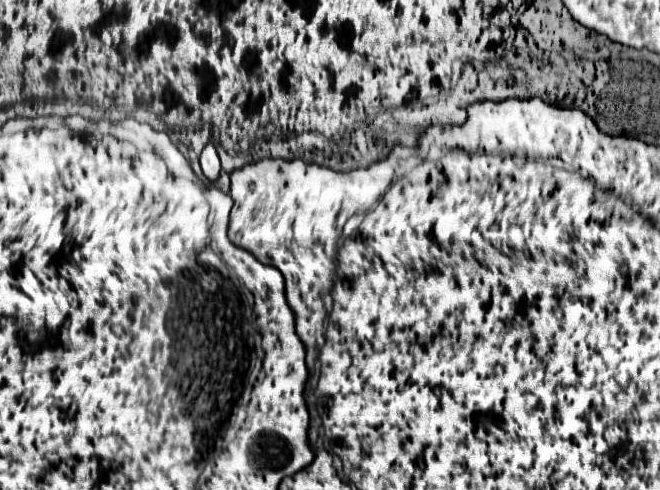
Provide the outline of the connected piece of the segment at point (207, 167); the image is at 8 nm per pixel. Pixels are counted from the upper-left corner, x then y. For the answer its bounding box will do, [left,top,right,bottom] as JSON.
[200,143,220,181]

